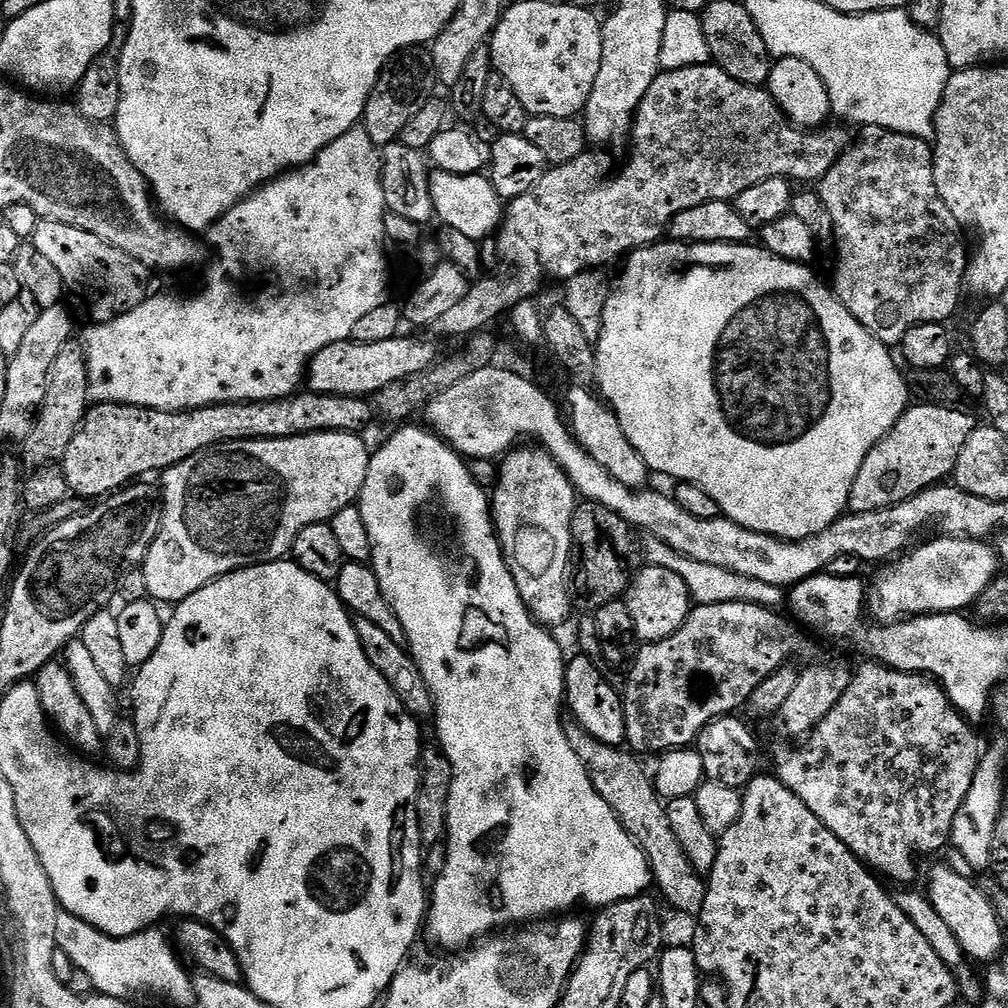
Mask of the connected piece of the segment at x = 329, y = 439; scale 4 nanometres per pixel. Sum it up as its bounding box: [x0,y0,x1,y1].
[142,432,372,606]

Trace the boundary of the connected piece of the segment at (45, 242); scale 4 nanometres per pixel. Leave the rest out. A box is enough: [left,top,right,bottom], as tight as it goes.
[30,218,150,325]

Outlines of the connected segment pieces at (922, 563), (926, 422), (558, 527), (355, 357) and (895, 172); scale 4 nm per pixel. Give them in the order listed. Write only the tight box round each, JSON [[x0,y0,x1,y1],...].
[[872,534,1002,621],[848,403,978,512],[490,446,578,626],[307,334,438,398],[818,131,970,346]]

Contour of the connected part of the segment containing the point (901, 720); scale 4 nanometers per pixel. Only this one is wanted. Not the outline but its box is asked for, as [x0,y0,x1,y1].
[774,662,982,886]

